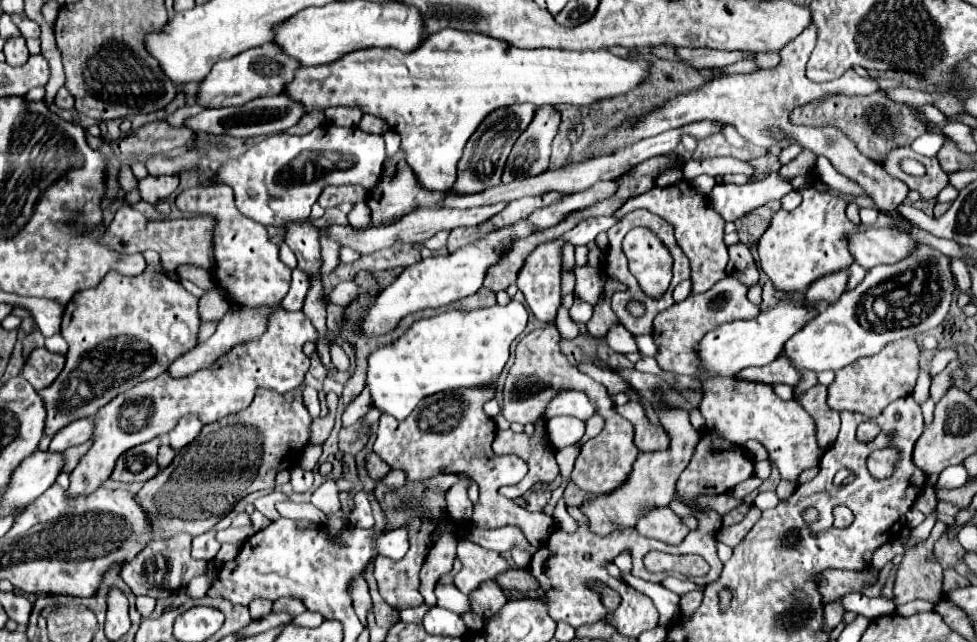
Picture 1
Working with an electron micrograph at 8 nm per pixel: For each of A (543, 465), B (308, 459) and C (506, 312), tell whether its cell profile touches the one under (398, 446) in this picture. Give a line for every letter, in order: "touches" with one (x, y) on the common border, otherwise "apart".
A: touches (503, 455)
B: apart
C: touches (434, 394)

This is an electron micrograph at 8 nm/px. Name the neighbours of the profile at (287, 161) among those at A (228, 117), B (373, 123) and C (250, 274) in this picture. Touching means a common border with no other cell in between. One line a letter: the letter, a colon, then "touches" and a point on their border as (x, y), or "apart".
A: touches (271, 133)
B: touches (369, 132)
C: touches (234, 202)

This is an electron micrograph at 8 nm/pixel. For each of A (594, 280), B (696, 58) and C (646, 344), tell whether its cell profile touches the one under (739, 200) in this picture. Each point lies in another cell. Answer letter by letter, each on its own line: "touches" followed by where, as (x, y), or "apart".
A: apart
B: apart
C: apart

